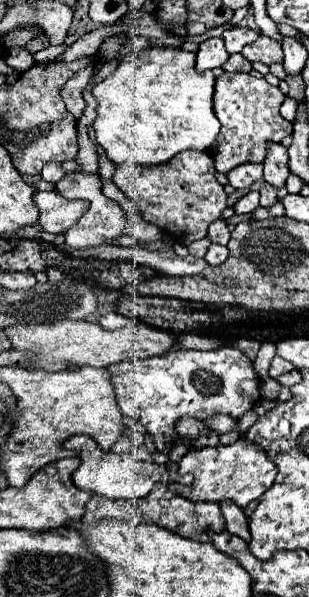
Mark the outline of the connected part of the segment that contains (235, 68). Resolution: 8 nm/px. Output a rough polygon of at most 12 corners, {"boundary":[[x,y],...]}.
{"boundary":[[231,54],[225,72],[251,72],[251,64],[241,54]]}

